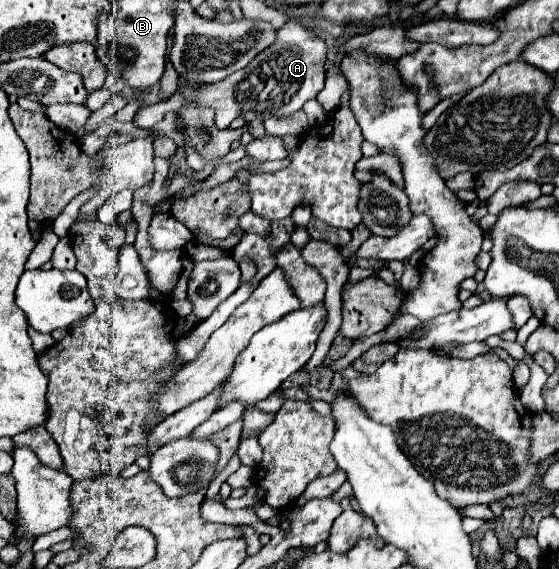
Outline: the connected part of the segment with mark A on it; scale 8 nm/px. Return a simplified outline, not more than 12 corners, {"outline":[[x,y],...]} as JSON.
{"outline":[[299,22],[249,66],[143,106],[153,128],[187,102],[217,126],[289,116],[325,82],[327,44]]}

